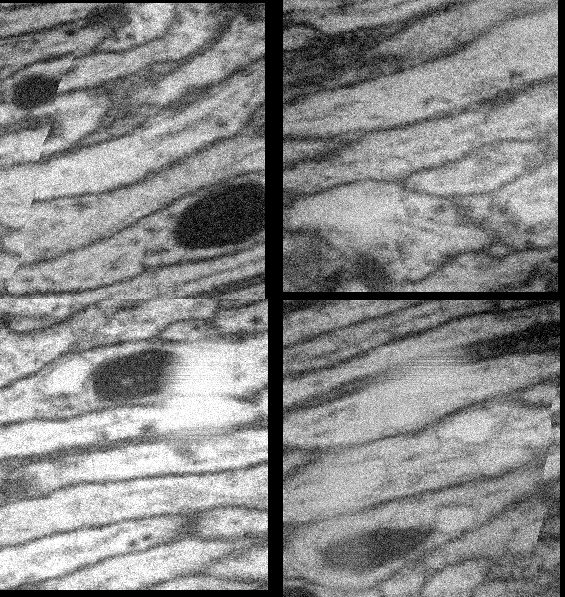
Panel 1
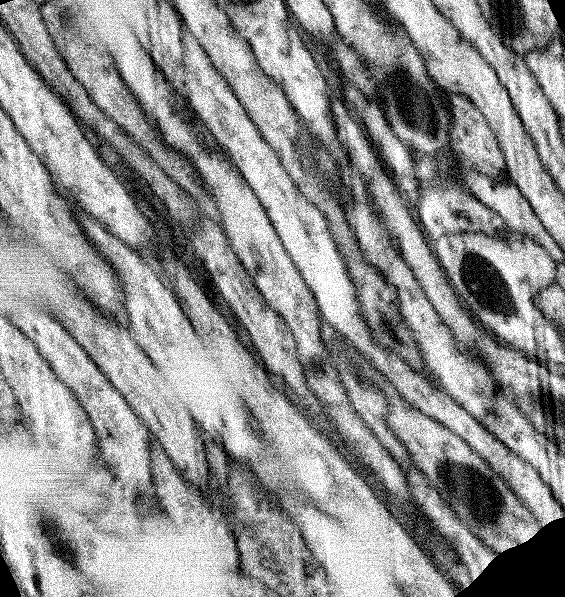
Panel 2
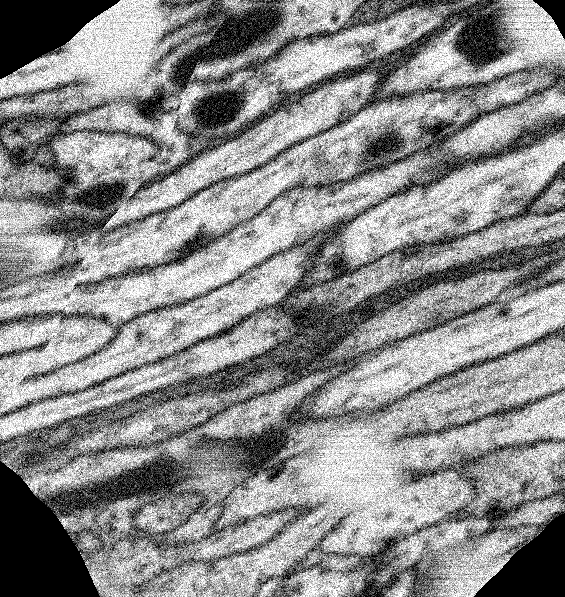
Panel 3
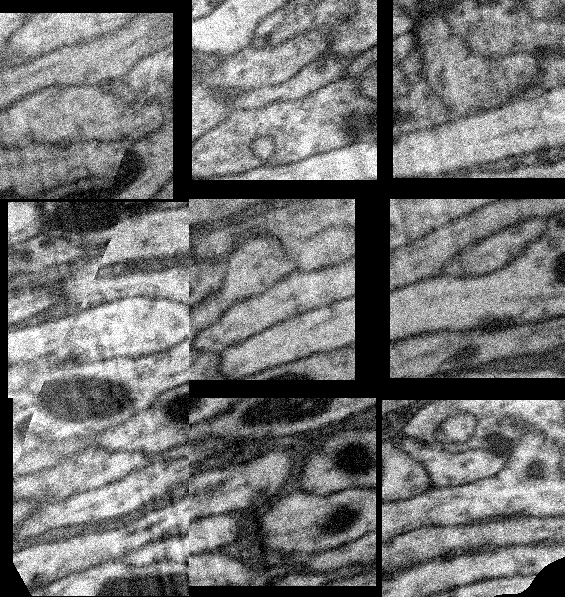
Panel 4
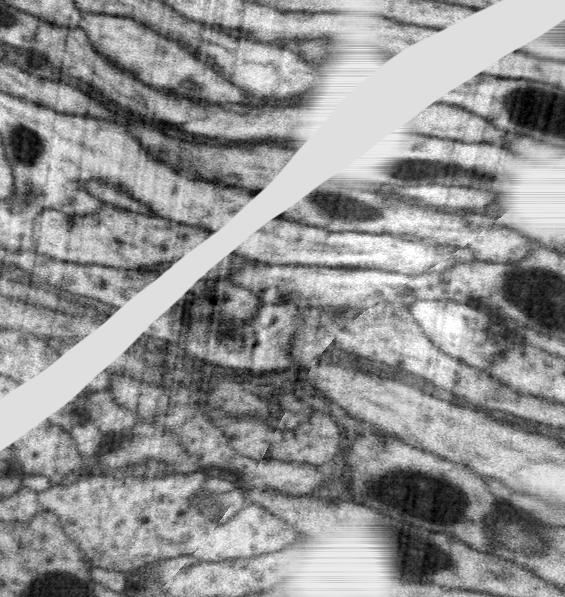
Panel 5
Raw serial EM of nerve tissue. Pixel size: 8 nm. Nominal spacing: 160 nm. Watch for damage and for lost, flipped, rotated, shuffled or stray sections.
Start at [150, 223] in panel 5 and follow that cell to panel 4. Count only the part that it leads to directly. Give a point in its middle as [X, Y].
[496, 250]

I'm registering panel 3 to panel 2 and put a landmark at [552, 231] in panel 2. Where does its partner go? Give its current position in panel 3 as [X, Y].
[78, 115]

